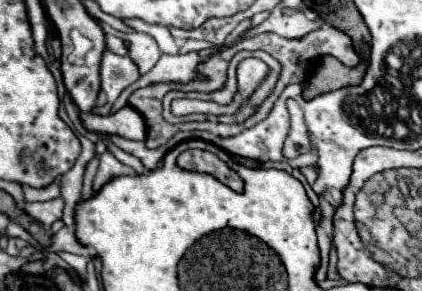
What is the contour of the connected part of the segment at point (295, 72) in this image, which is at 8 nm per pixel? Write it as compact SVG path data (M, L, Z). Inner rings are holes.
M328 24L310 32L302 40L286 40L286 38L280 38L278 34L258 34L256 36L256 50L266 50L268 54L272 54L282 64L282 74L276 82L276 90L282 90L286 84L292 84L292 82L298 82L298 84L306 82L308 74L312 72L312 68L316 64L316 58L322 58L326 54L334 54L346 66L356 66L360 62L358 54L352 48L352 40L344 32L340 32L340 30L336 30L334 26L328 26Z

